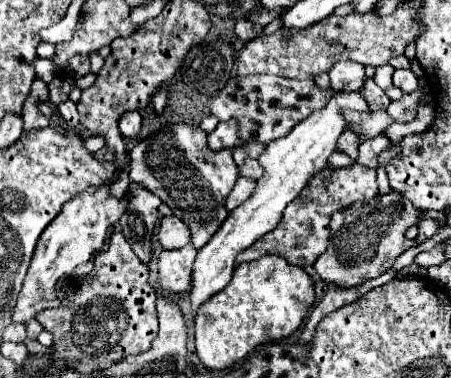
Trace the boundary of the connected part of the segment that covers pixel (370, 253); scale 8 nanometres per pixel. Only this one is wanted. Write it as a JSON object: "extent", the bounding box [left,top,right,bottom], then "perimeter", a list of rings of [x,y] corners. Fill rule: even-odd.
{"extent":[314,193,422,287],"perimeter":[[[386,193],[386,195],[376,195],[374,201],[370,203],[358,203],[350,205],[350,209],[340,209],[332,217],[332,231],[330,231],[330,245],[314,263],[316,273],[326,285],[336,285],[336,287],[358,287],[368,279],[380,277],[388,269],[392,269],[394,261],[410,247],[420,245],[418,239],[406,239],[406,231],[418,223],[422,217],[422,209],[414,209],[406,197],[400,193]],[[358,253],[358,265],[346,265],[346,261]]]}

